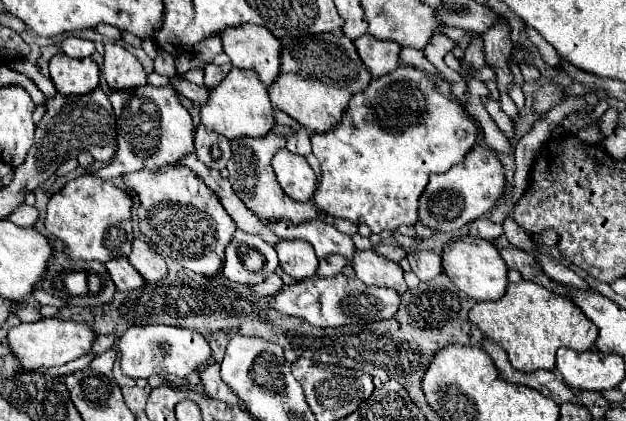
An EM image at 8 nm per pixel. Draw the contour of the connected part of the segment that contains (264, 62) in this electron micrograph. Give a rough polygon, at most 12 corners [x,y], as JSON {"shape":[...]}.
{"shape":[[257,24],[221,34],[231,64],[265,86],[279,76],[281,46]]}

